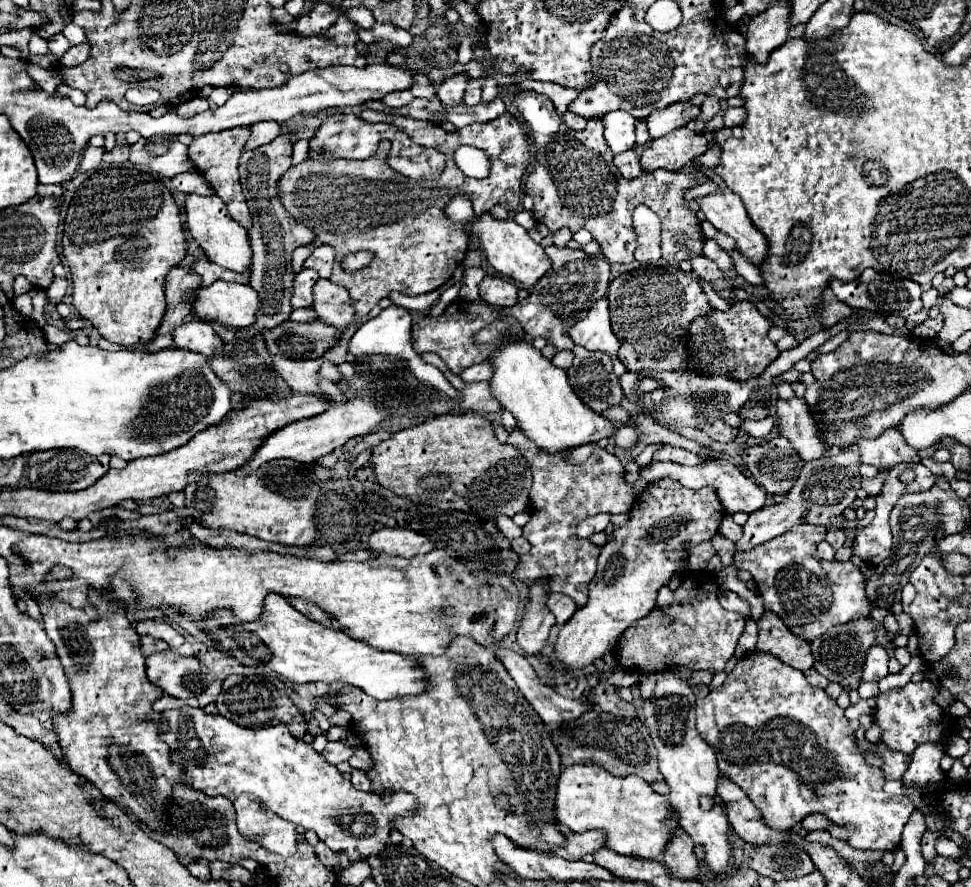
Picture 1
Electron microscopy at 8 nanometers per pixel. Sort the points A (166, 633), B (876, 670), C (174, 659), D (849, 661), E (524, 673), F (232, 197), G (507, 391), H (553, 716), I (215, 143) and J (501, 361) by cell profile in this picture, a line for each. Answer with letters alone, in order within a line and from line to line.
A
B
C
D
E H
F I
G J

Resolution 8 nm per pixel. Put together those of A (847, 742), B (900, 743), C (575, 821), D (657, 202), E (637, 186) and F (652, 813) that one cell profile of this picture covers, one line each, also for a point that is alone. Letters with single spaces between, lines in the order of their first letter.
A
B
C F
D E

